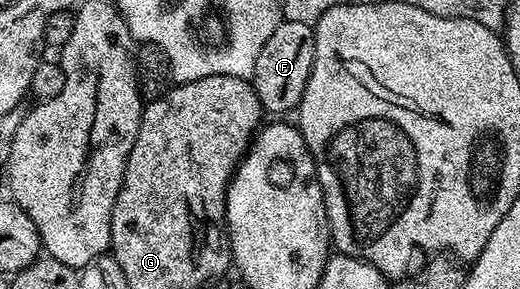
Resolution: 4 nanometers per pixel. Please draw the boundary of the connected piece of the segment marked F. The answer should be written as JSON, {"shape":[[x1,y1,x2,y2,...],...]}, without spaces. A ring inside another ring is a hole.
{"shape":[[283,19,277,29,273,29,269,41,265,41,261,54,257,56,257,65,250,77,264,112,271,114,272,111,275,114,272,116,283,117,286,111,294,112,298,108,313,69,314,48,315,29,312,24]]}

